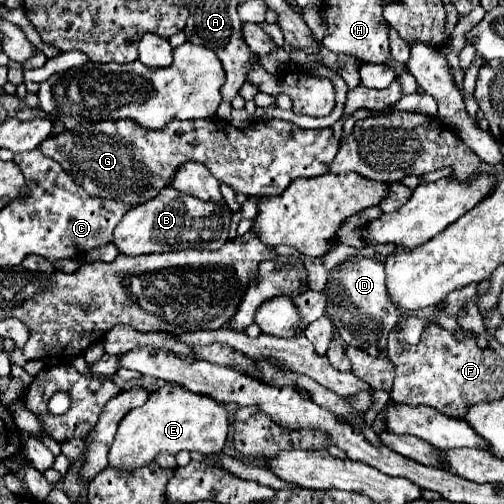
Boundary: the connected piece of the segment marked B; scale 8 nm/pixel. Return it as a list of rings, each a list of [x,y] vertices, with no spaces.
[[[169,187],[153,201],[137,205],[125,213],[121,225],[113,231],[113,245],[119,253],[133,257],[165,253],[171,249],[221,249],[227,241],[227,219],[231,219],[229,209],[205,205],[203,201]]]

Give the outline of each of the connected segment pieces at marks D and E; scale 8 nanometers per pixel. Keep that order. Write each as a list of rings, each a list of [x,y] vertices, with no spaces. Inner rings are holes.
[[[349,257],[339,265],[339,271],[331,271],[325,285],[327,315],[335,325],[337,335],[353,347],[365,349],[371,357],[387,355],[387,337],[397,323],[399,315],[385,291],[383,263],[369,257]]]
[[[165,383],[153,391],[143,407],[129,411],[119,423],[119,431],[109,451],[109,465],[115,469],[137,469],[155,459],[157,453],[169,451],[199,451],[205,455],[221,453],[227,443],[229,415],[223,403],[213,397],[193,393],[181,385]]]

